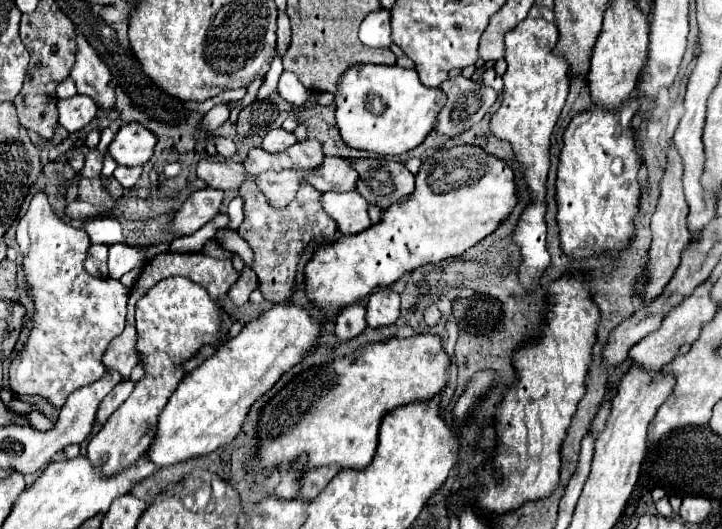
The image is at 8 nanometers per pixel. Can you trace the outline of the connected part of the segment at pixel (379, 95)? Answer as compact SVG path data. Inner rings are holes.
M363 64L349 68L349 72L341 76L335 102L337 128L347 146L383 156L399 156L417 148L433 132L437 114L445 106L445 94L439 88L423 86L415 70Z

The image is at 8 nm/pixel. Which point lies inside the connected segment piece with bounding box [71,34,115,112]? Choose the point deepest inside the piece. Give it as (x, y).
(92, 78)

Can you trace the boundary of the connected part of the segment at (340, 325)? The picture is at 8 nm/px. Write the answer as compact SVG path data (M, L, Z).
M353 304L347 310L343 310L343 314L337 318L335 336L339 342L349 342L355 336L359 336L365 330L365 326L365 308L361 304Z

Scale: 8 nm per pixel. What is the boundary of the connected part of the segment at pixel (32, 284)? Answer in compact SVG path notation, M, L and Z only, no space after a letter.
M41 192L35 194L27 214L21 218L17 226L17 244L23 252L23 274L35 312L31 334L25 340L21 354L15 356L9 366L9 388L17 396L41 396L53 408L61 408L73 390L91 384L105 374L101 356L109 342L115 336L119 336L125 328L129 290L119 280L95 278L87 274L83 266L89 248L87 234L79 228L67 226L53 212L47 196Z

